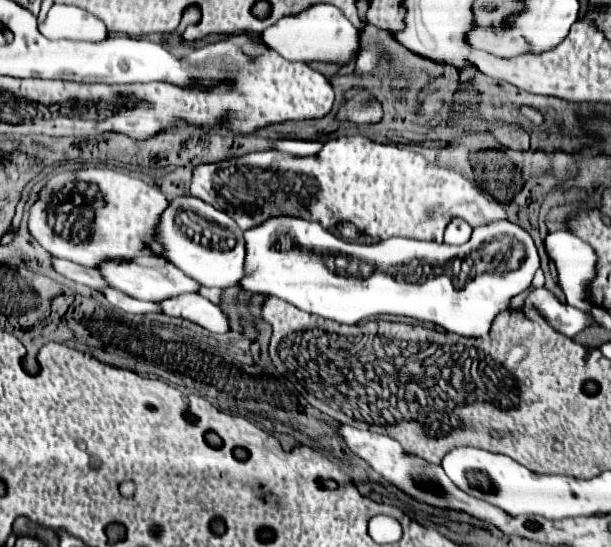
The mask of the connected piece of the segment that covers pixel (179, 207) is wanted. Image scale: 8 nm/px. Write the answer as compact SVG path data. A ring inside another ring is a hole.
M179 197L171 201L161 215L157 237L165 249L165 257L205 287L235 287L245 275L243 231L233 219L227 219L227 213L217 211L197 197Z

